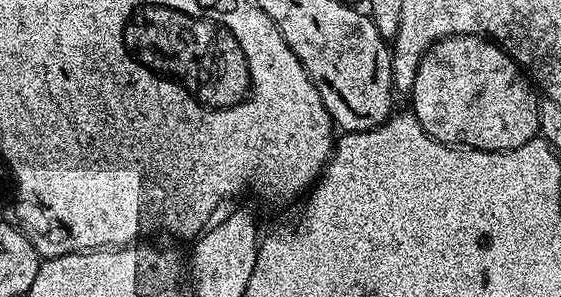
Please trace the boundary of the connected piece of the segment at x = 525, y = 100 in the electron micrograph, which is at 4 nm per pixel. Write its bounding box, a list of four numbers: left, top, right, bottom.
[411,35,541,151]

